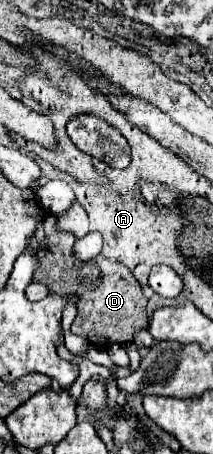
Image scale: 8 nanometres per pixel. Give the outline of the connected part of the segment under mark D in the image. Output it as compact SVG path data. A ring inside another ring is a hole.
M49 214L45 218L45 232L47 240L37 242L35 236L29 240L29 246L35 250L35 256L39 258L39 270L35 272L33 282L43 282L51 294L61 296L77 296L77 318L71 326L73 334L87 338L91 344L127 344L133 340L133 334L137 330L147 328L147 298L141 292L139 282L133 278L131 270L123 266L121 262L107 260L105 256L97 256L93 260L77 260L71 252L71 246L75 244L73 234L59 232L55 228L55 216ZM55 248L63 248L61 252L61 264L51 258L51 264L47 264L47 256L53 254Z

